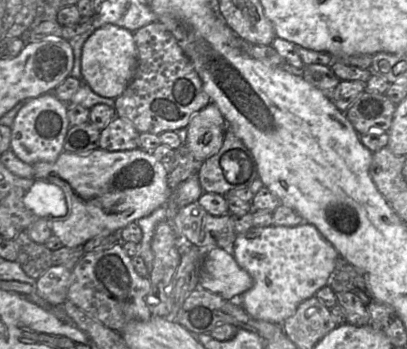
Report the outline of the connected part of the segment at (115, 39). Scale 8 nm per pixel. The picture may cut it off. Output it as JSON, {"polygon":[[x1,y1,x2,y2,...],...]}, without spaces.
{"polygon":[[108,24,97,29,83,45,81,80,100,96,116,99,133,79,137,62,137,48,133,33,117,25]]}

